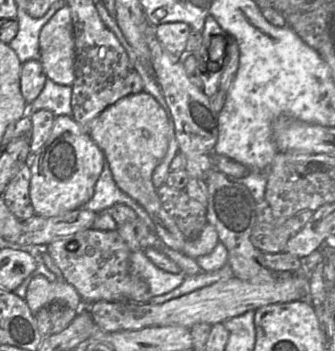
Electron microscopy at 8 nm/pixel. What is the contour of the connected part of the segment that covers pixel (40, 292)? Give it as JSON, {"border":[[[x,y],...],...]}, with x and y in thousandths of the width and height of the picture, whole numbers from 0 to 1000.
{"border":[[[125,783],[90,801],[75,858],[101,897],[128,875],[158,863],[194,869],[230,889],[251,872],[221,815],[197,801],[149,803]]]}

